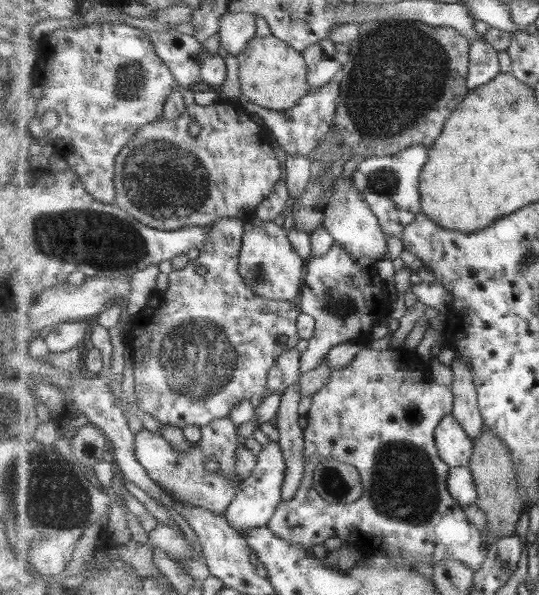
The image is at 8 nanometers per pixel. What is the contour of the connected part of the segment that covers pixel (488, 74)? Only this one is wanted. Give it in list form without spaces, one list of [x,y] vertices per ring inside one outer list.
[[[485,38],[470,39],[470,64],[468,86],[470,90],[488,84],[494,80],[502,70],[498,62],[498,50],[496,50]]]

